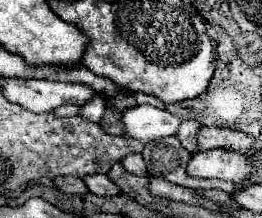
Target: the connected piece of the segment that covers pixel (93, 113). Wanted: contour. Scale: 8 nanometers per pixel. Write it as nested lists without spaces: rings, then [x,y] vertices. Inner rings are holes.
[[[95,96],[89,104],[81,108],[81,116],[91,122],[99,122],[103,118],[103,112],[105,112],[105,100],[101,96]]]

